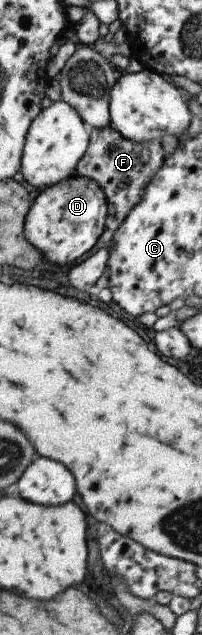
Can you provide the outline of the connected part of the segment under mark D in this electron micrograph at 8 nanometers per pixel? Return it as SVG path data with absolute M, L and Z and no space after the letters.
M75 174L43 188L24 217L23 235L53 265L71 265L89 250L104 230L106 197L92 179Z

